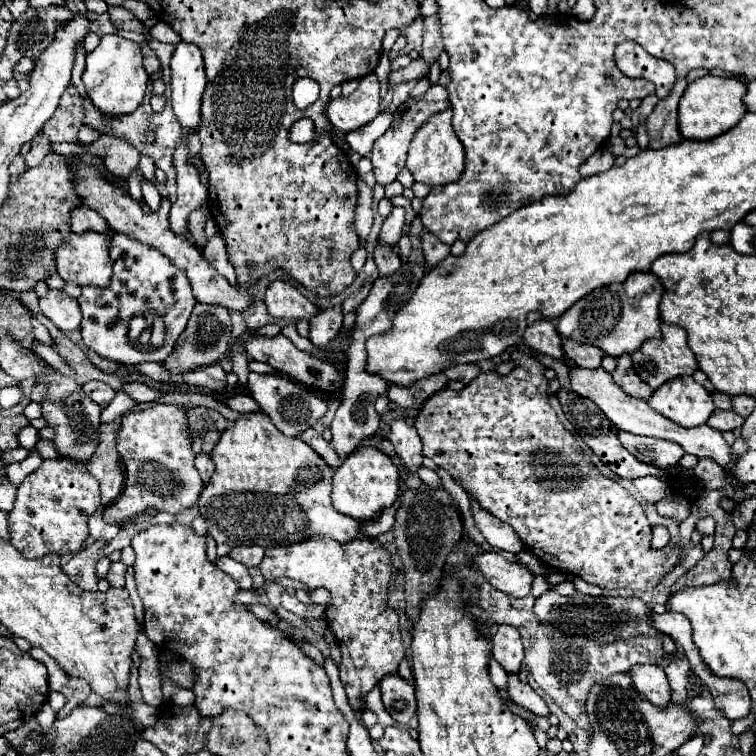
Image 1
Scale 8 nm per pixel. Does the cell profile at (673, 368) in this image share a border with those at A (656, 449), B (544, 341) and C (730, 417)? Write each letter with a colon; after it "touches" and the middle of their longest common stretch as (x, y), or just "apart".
A: apart
B: apart
C: apart

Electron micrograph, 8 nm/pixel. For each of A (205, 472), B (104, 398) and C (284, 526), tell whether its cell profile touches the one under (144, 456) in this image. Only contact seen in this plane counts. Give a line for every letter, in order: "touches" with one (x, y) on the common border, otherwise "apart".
A: touches (197, 470)
B: apart
C: touches (199, 495)

